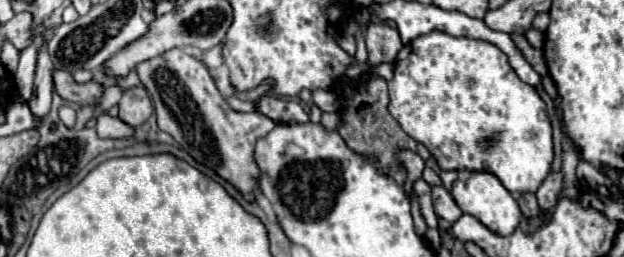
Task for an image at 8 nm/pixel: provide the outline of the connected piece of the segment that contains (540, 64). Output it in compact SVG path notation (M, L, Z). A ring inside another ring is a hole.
M512 35L512 39L514 39L514 43L518 45L518 49L522 51L522 55L526 57L526 61L544 77L544 75L548 73L548 69L546 69L546 63L542 61L542 51L540 51L540 49L534 49L524 37L514 37L514 35Z

